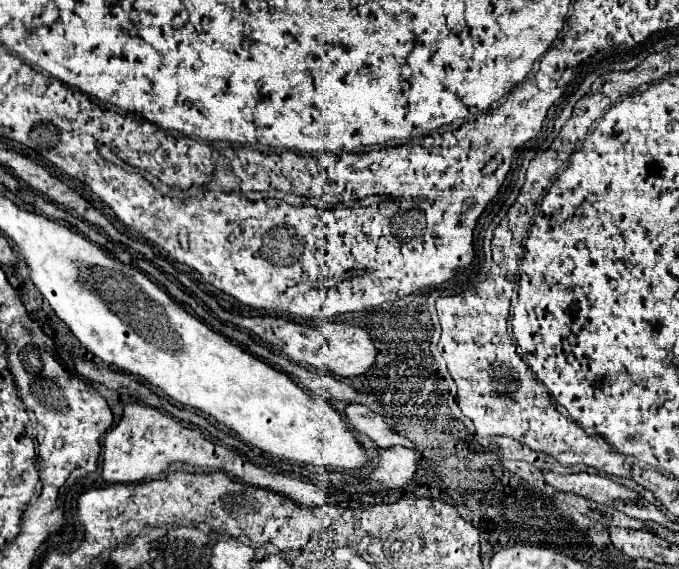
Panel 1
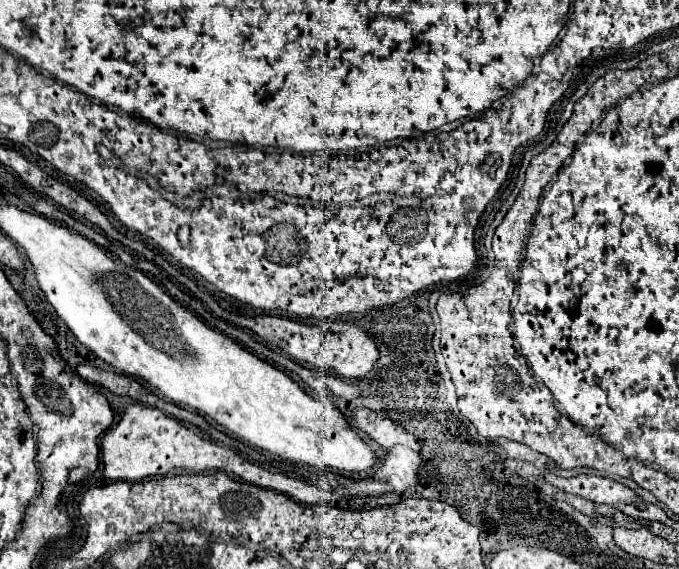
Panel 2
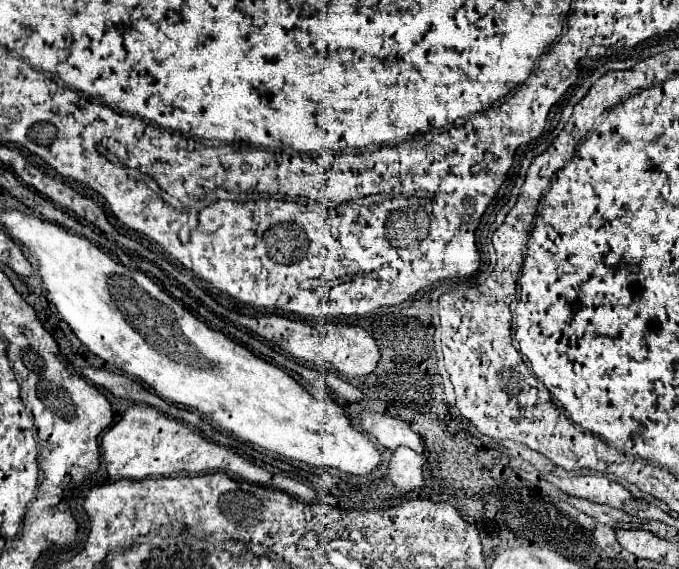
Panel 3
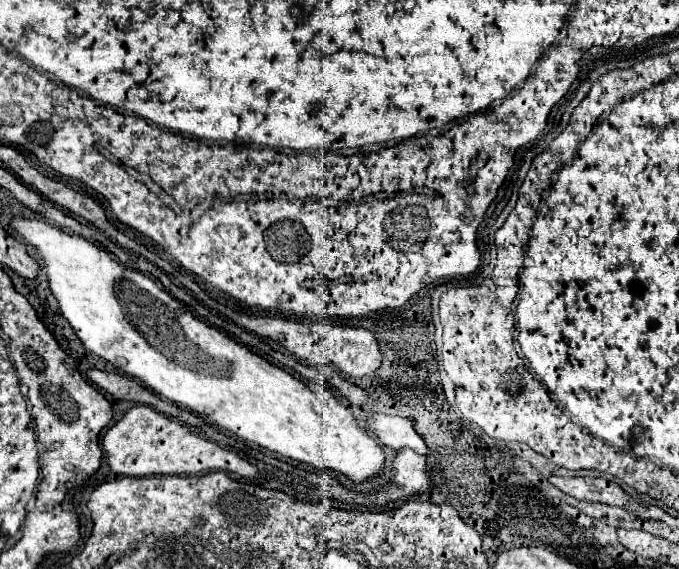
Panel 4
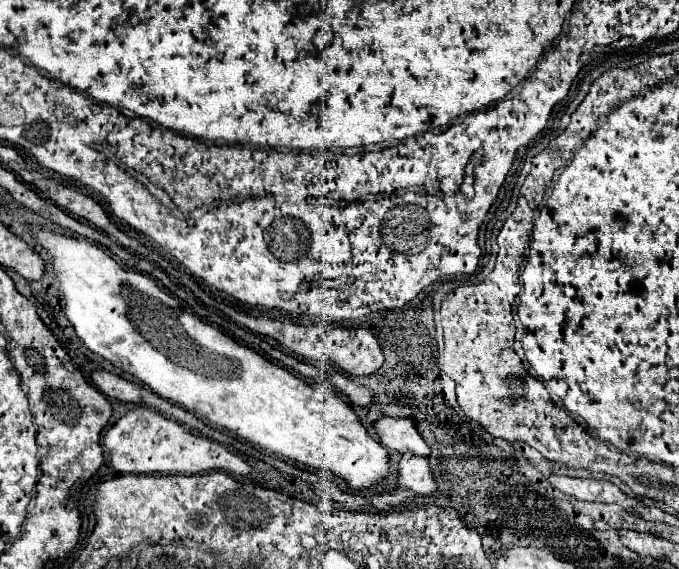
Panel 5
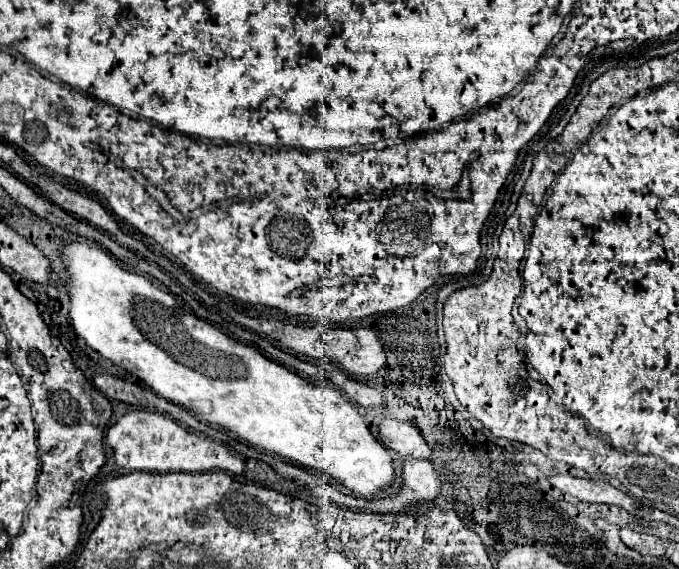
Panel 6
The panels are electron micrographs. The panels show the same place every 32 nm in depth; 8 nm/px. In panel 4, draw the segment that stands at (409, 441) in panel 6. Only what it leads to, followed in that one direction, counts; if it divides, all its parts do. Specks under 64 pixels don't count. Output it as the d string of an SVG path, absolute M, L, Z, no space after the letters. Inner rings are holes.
M372 414L366 420L366 428L384 444L386 448L400 450L400 448L412 448L418 454L426 454L428 448L424 440L416 434L412 428L412 422L398 416L386 416L386 414Z

